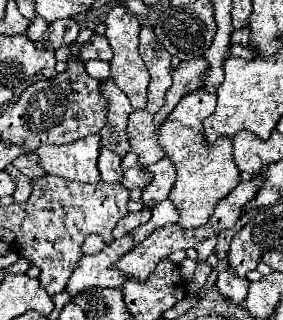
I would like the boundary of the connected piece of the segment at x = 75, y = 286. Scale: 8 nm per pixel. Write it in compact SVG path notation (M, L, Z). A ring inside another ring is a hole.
M121 238L95 256L83 256L65 288L71 296L71 302L89 288L121 288L127 278L115 272L113 264L133 246L135 242L131 238Z

